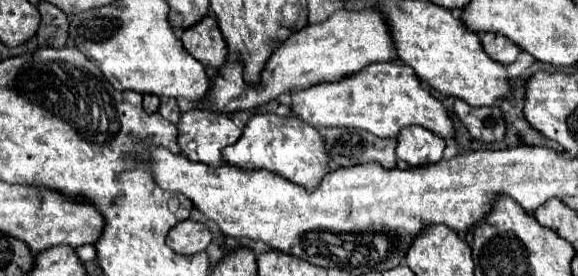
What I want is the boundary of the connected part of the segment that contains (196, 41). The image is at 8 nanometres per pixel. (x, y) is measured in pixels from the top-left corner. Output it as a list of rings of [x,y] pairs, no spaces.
[[[205,16],[201,22],[189,26],[181,34],[185,50],[195,56],[203,66],[219,68],[225,64],[229,48],[219,30],[219,24],[213,16]]]

